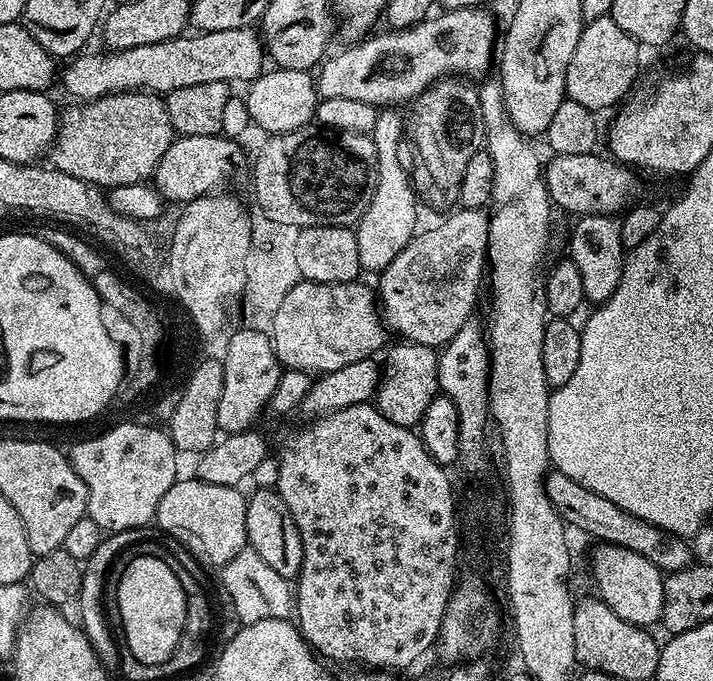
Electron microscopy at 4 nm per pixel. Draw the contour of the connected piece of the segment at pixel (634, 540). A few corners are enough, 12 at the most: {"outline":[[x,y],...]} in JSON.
{"outline":[[549,471],[546,498],[569,529],[642,554],[665,574],[693,563],[661,532],[602,494]]}

